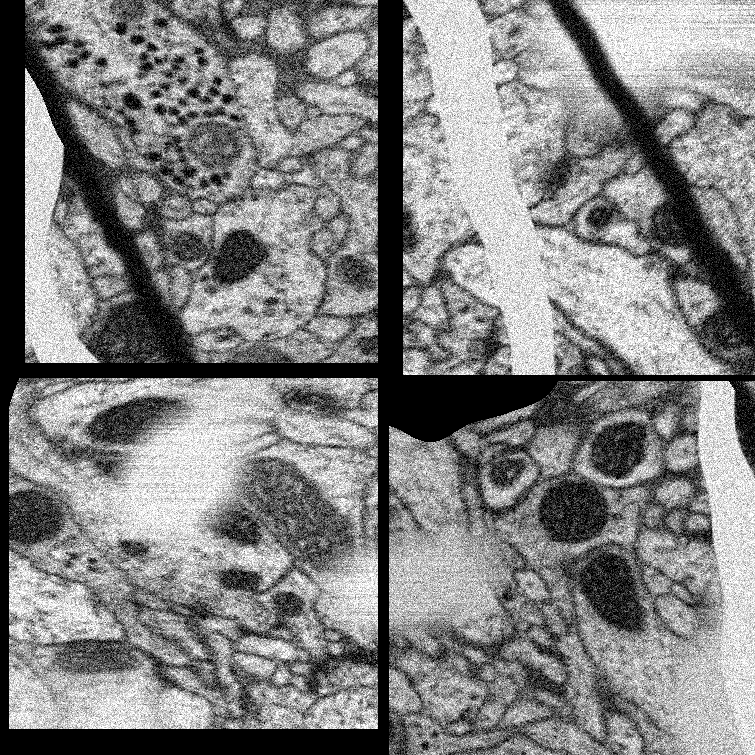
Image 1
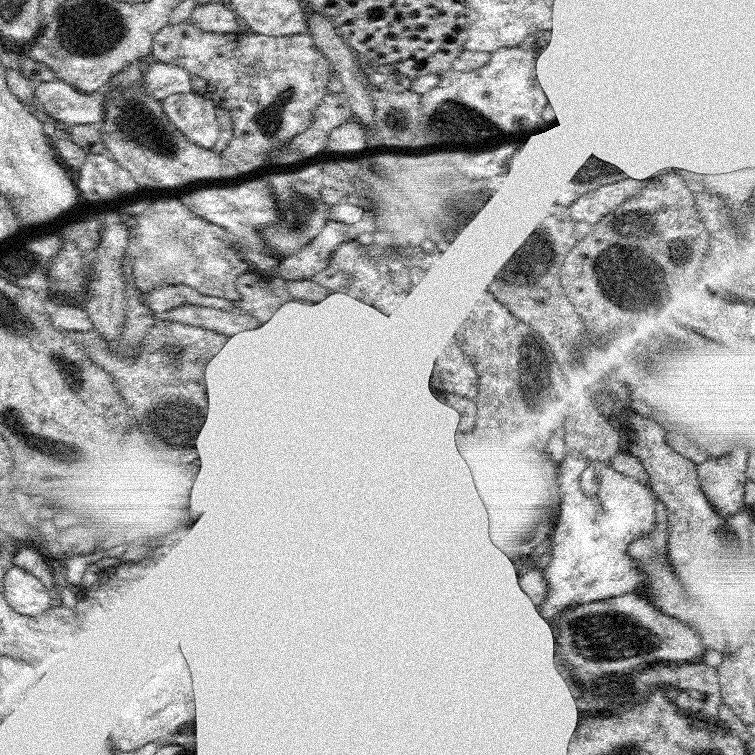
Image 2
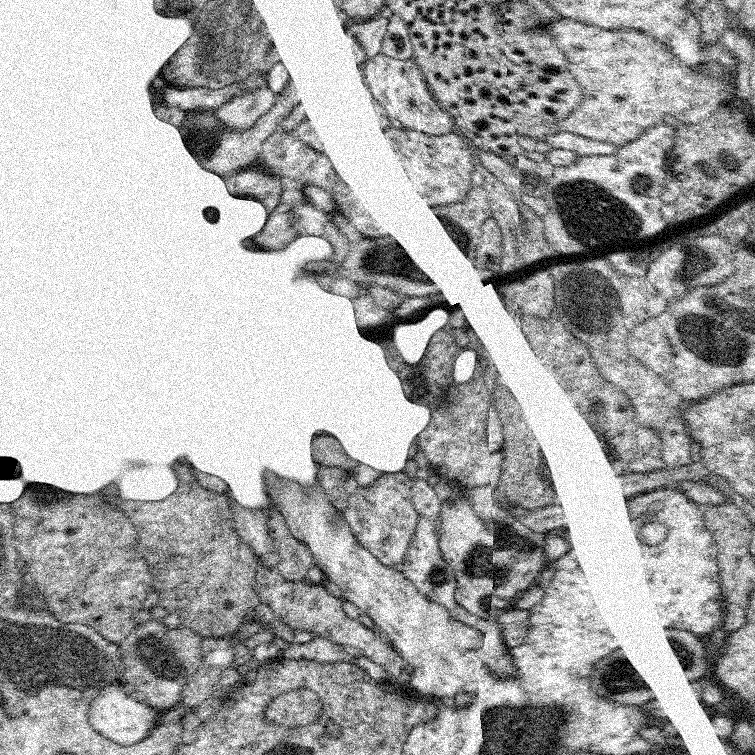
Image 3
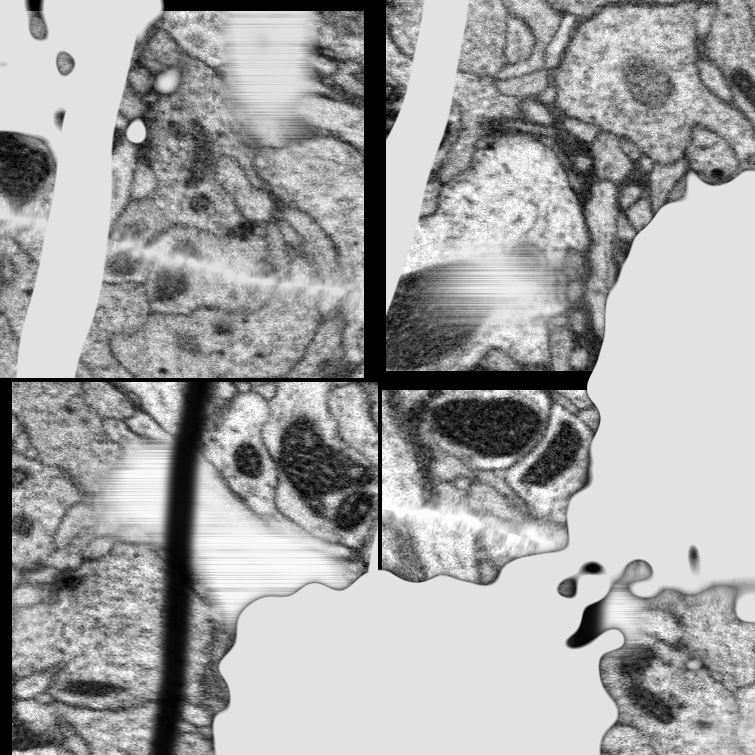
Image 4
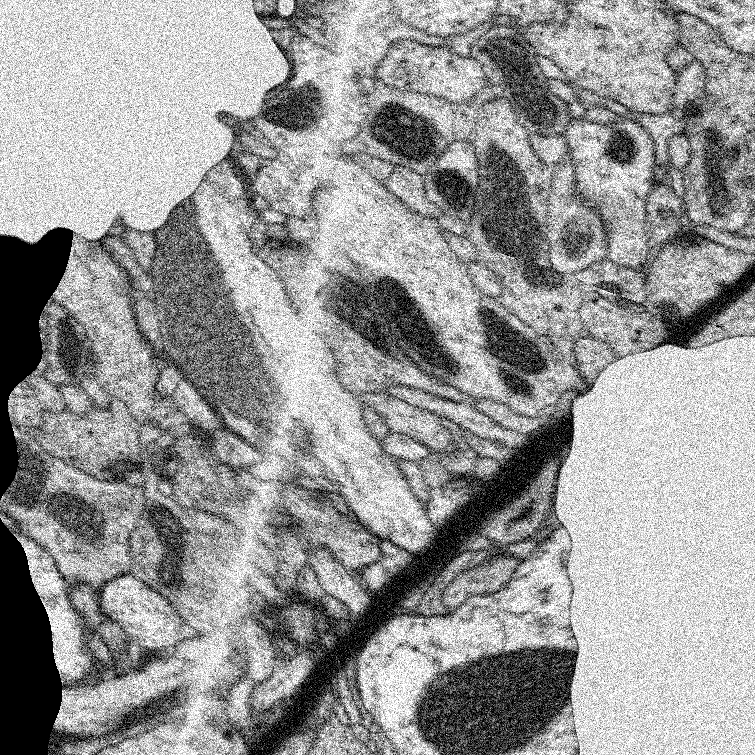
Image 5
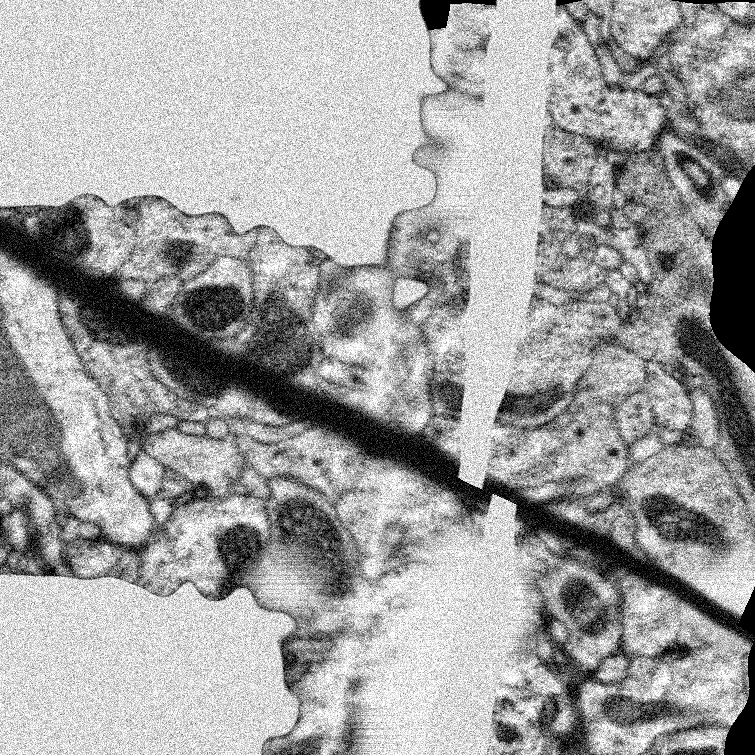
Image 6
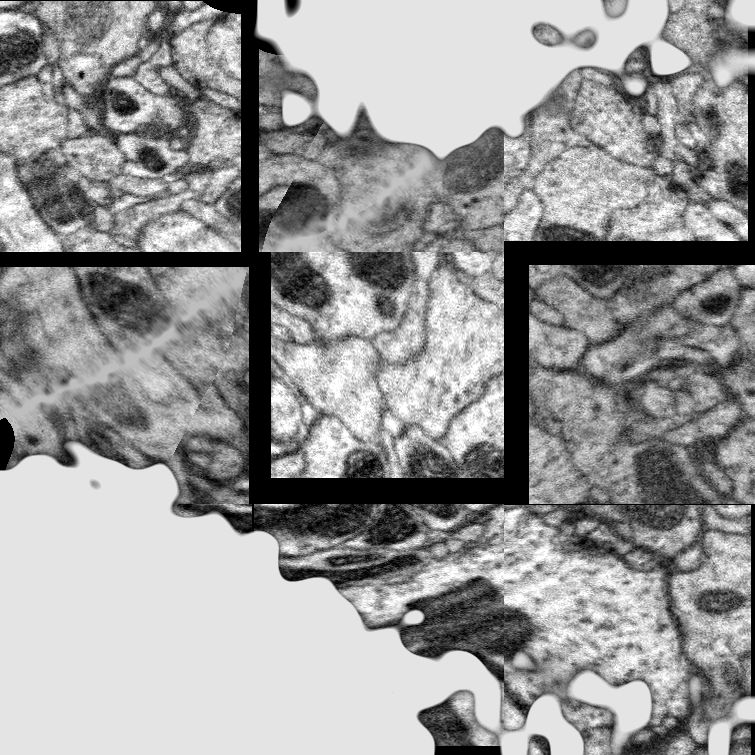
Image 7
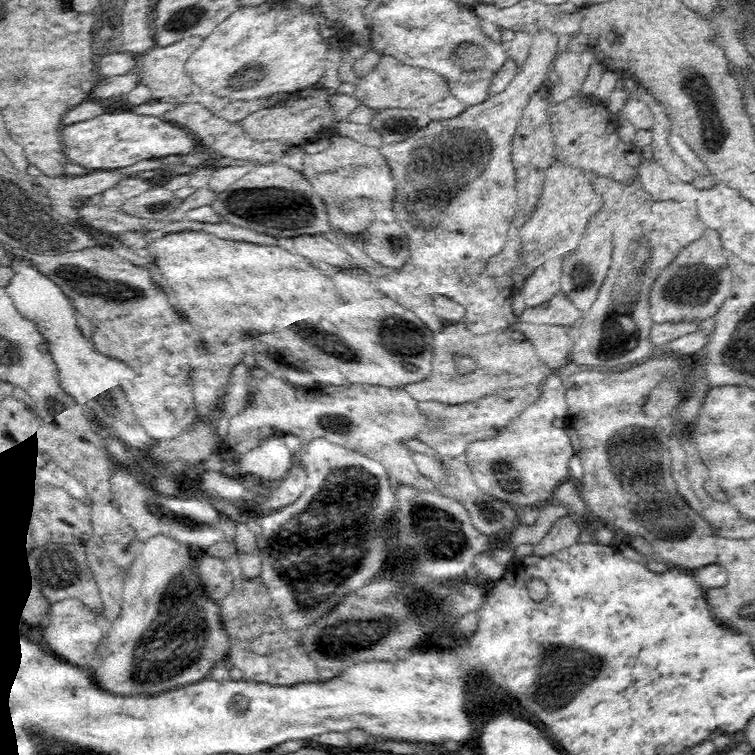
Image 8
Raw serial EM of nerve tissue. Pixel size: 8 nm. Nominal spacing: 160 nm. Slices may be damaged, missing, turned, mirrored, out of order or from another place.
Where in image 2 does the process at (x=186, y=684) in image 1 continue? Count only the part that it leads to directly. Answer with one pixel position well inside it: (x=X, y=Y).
(x=27, y=557)

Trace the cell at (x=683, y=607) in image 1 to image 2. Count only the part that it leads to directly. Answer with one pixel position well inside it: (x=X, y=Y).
(x=193, y=117)

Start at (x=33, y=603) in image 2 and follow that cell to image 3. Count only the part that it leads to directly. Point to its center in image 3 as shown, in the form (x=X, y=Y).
(x=113, y=714)

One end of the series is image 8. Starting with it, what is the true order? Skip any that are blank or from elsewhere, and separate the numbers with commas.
8, 7, 6, 5, 4, 3, 2, 1

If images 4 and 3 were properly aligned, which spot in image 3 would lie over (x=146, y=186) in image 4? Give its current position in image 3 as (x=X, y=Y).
(x=661, y=218)

